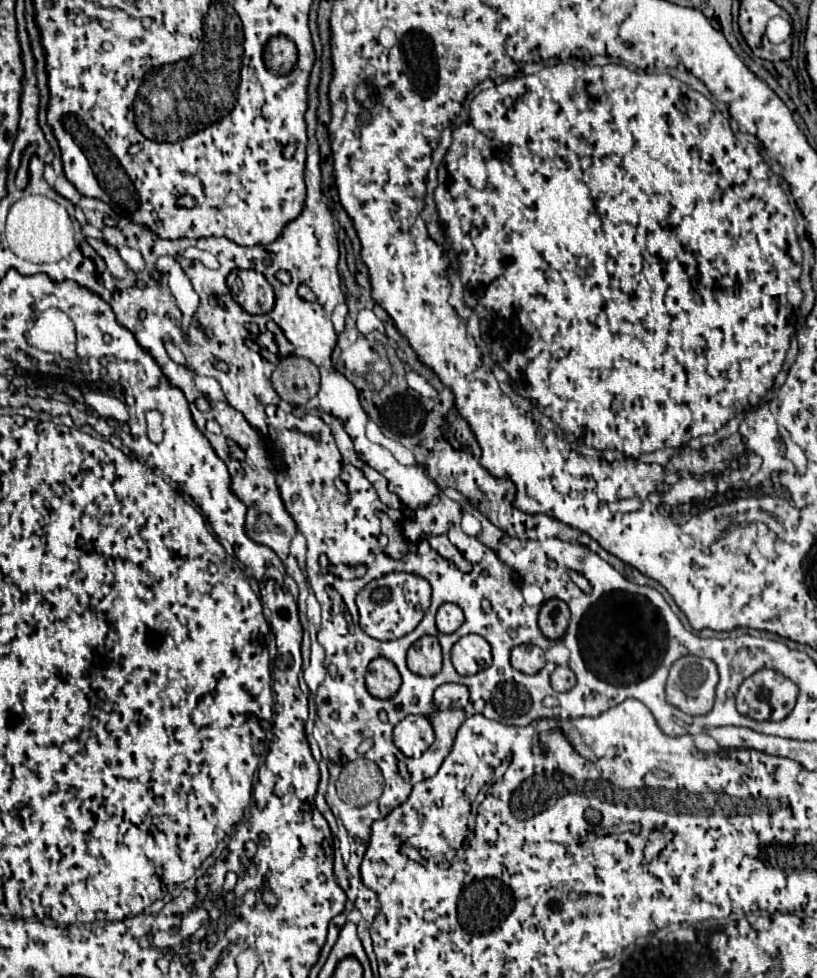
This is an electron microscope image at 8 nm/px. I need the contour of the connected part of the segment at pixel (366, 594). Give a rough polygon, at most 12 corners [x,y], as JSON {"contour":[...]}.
{"contour":[[408,572],[368,582],[356,596],[360,628],[376,640],[412,632],[430,584]]}

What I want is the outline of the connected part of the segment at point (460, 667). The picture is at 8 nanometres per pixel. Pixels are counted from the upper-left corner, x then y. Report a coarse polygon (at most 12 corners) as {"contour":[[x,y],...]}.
{"contour":[[478,634],[452,646],[452,664],[464,676],[488,668],[490,644]]}

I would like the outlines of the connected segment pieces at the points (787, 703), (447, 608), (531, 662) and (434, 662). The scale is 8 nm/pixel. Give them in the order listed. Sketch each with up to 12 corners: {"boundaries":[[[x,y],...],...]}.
{"boundaries":[[[776,670],[748,676],[736,710],[784,720],[798,686]],[[442,604],[436,626],[452,634],[464,622],[464,612],[456,604]],[[532,644],[512,648],[512,666],[536,674],[546,664],[544,650]],[[422,636],[408,650],[408,670],[434,676],[442,668],[436,636]]]}

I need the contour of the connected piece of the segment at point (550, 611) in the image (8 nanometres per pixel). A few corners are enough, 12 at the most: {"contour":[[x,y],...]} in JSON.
{"contour":[[550,598],[540,608],[538,626],[560,640],[570,620],[568,606]]}

